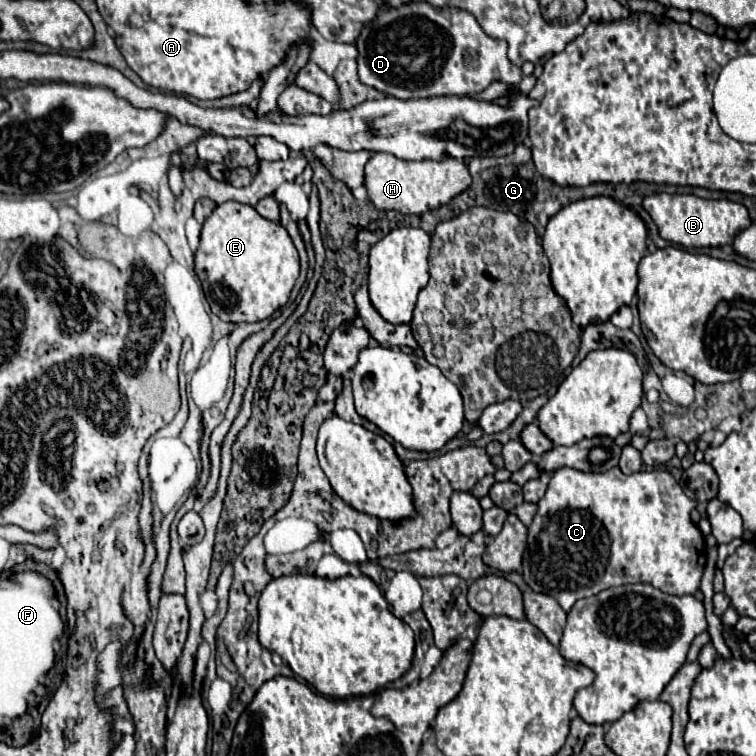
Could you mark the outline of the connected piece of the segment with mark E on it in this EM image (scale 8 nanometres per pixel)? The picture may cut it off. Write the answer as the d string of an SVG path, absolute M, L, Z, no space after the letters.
M227 202L219 204L203 224L195 272L211 310L223 322L259 322L289 300L299 276L299 254L281 224L263 220L253 206Z

